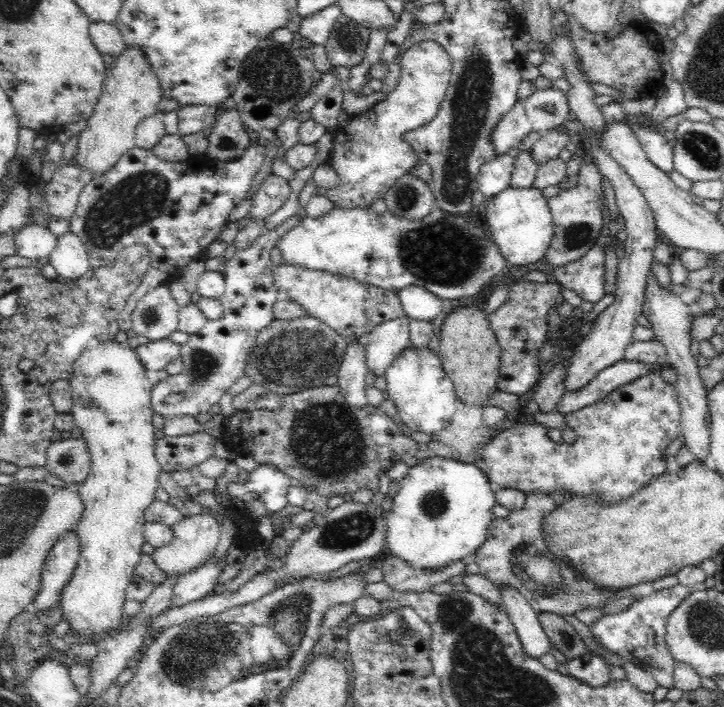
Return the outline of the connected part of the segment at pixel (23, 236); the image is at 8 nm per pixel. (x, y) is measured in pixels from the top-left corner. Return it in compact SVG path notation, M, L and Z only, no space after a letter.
M32 225L16 233L17 255L31 259L34 263L47 258L57 246L58 237L43 225Z

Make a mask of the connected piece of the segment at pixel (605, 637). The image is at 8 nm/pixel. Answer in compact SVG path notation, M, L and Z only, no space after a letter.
M680 583L671 588L654 590L624 610L602 615L589 626L589 630L602 648L622 656L624 661L632 662L646 673L652 674L658 686L672 689L676 660L666 647L664 626L666 626L666 618L687 596L692 594L692 591L694 588Z

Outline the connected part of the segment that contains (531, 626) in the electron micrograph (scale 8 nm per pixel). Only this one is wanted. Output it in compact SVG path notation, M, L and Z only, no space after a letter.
M505 584L498 587L498 591L500 591L501 606L505 608L516 627L524 652L534 658L539 658L548 652L551 641L527 598L519 590Z

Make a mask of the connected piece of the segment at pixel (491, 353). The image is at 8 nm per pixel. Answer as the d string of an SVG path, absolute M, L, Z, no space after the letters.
M461 304L460 310L451 311L444 319L440 332L440 359L444 372L454 383L457 402L484 408L489 404L489 398L498 392L501 377L501 349L488 323L488 316L483 311Z

